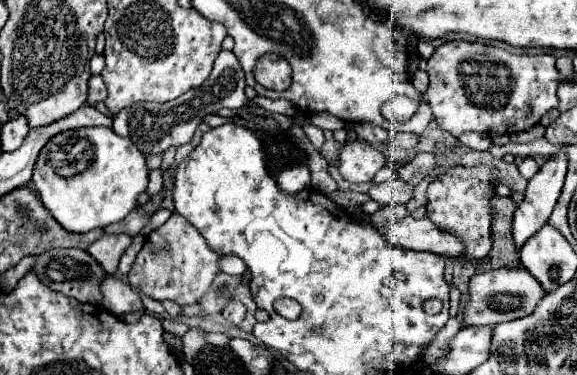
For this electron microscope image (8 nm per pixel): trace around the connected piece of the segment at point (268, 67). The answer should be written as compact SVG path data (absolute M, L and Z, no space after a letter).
M262 57L254 68L254 77L258 83L264 85L266 89L276 89L282 91L290 85L290 65L282 57Z

